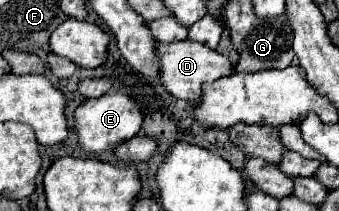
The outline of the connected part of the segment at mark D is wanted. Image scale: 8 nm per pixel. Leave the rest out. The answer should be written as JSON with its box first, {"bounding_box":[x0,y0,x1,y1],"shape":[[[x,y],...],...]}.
{"bounding_box":[158,40,234,104],"shape":[[[182,40],[182,42],[170,42],[170,44],[158,44],[158,56],[162,62],[162,86],[176,98],[190,100],[194,104],[200,104],[202,96],[202,84],[214,82],[222,76],[230,76],[234,72],[234,66],[228,56],[218,54],[216,50],[206,48],[204,44]]]}

